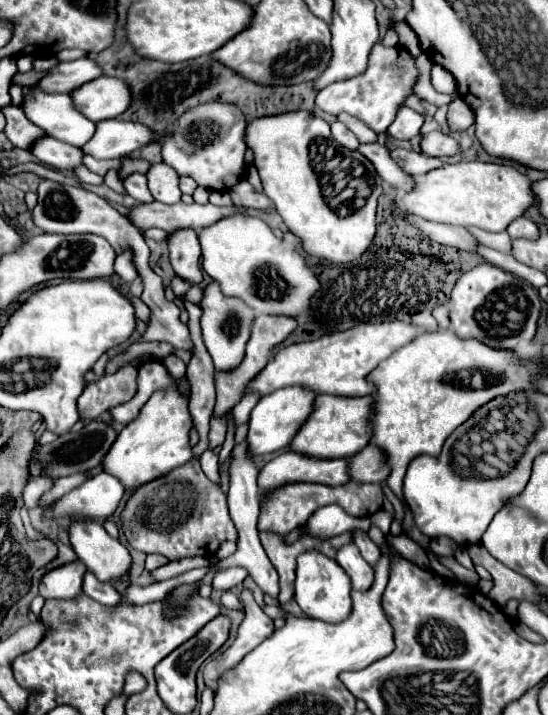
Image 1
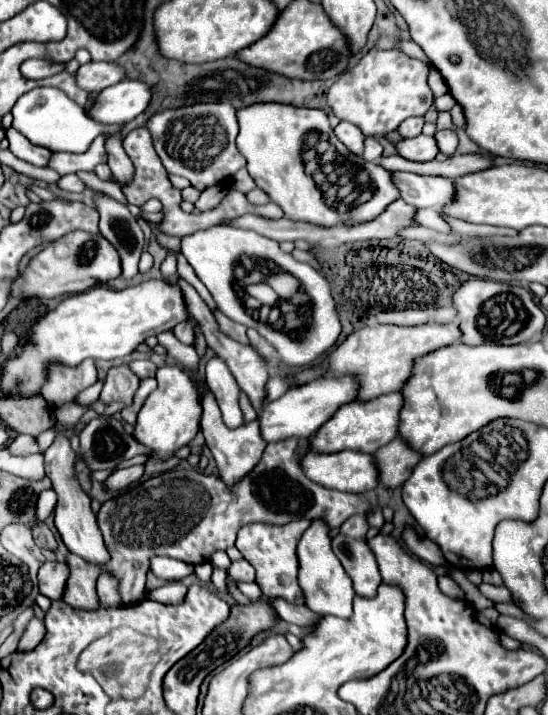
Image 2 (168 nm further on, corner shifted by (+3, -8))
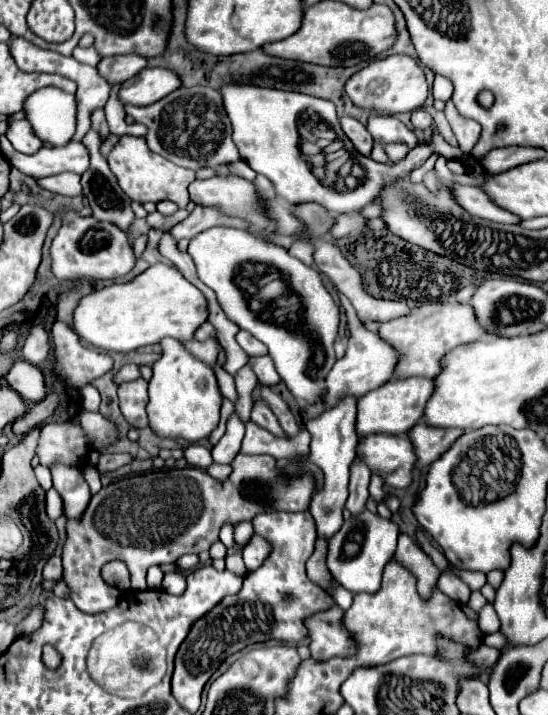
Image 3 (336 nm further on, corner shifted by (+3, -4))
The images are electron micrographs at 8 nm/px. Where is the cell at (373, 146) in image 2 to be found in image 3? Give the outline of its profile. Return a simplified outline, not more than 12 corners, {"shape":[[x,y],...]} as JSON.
{"shape":[[406,144],[384,146],[390,162],[404,160],[410,152]]}

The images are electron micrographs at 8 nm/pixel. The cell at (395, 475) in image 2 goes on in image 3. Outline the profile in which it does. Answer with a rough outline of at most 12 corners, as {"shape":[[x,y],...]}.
{"shape":[[420,420],[410,432],[416,468],[430,466],[460,430],[432,428]]}

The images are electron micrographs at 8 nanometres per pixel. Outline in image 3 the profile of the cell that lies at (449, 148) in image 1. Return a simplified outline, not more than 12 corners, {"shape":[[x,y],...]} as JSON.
{"shape":[[370,114],[368,132],[376,142],[420,144],[396,116]]}

